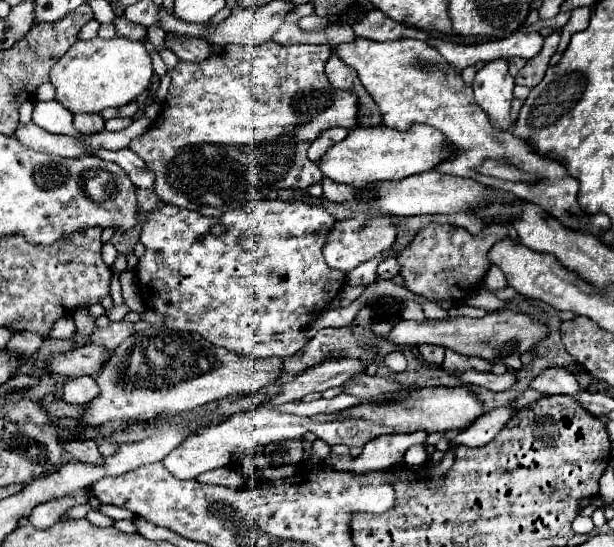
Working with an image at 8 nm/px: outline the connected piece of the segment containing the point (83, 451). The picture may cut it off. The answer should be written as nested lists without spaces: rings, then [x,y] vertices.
[[[68,442],[68,452],[78,458],[80,462],[88,462],[88,464],[104,464],[104,458],[102,454],[98,452],[96,444],[94,442],[88,442],[88,444],[78,444],[78,442]]]

